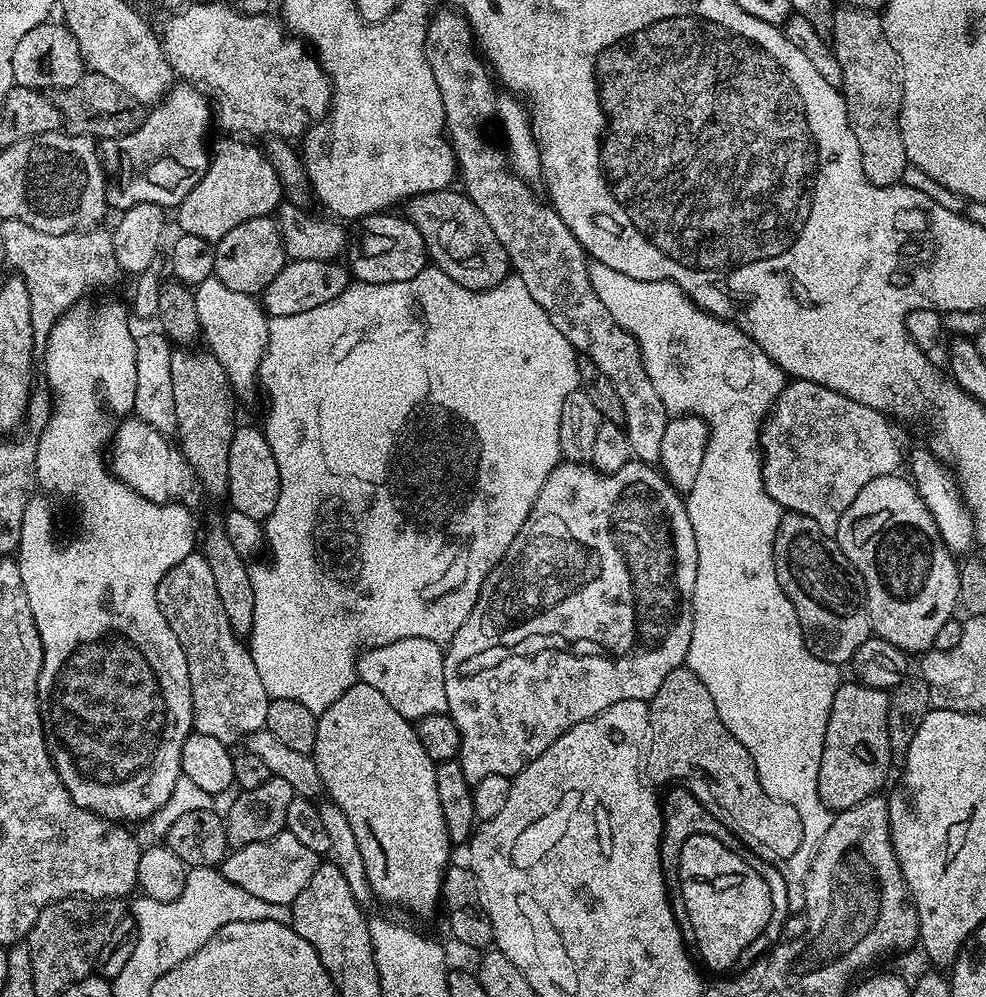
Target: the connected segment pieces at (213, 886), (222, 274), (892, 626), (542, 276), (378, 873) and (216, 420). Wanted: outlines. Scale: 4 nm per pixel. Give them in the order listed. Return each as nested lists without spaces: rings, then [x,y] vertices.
[[[196,867],[188,871],[186,884],[182,894],[168,902],[168,906],[176,906],[178,928],[192,928],[192,934],[208,934],[214,938],[222,926],[238,921],[276,921],[279,925],[291,925],[293,910],[291,905],[263,901],[230,882],[217,867]]]
[[[272,216],[250,218],[250,222],[242,222],[242,226],[234,226],[226,238],[215,241],[216,257],[214,258],[214,276],[222,282],[222,286],[230,286],[230,290],[238,290],[238,294],[256,296],[263,294],[266,286],[274,282],[278,270],[286,263],[282,234]]]
[[[893,474],[883,476],[882,478],[874,478],[874,482],[870,482],[866,486],[862,486],[862,491],[858,493],[858,498],[854,498],[854,502],[850,502],[850,506],[840,515],[838,522],[838,530],[834,537],[836,545],[842,550],[842,554],[846,554],[846,558],[858,570],[858,574],[864,580],[864,593],[868,599],[868,613],[870,614],[870,622],[872,623],[872,631],[877,636],[881,636],[886,642],[890,642],[894,646],[901,648],[903,652],[909,654],[924,654],[935,645],[938,638],[938,630],[945,624],[947,620],[953,619],[954,610],[957,611],[959,601],[959,578],[960,567],[957,557],[954,553],[944,545],[942,534],[938,530],[938,526],[934,522],[934,518],[930,514],[930,510],[926,506],[926,502],[922,502],[922,498],[918,494],[915,484],[904,474]]]
[[[456,10],[447,11],[437,11],[429,20],[424,49],[426,62],[430,62],[430,70],[434,70],[434,82],[438,82],[438,90],[442,94],[444,126],[452,152],[456,155],[456,164],[462,180],[464,176],[463,191],[472,199],[474,206],[482,210],[482,218],[490,222],[490,230],[494,230],[498,242],[502,242],[506,250],[511,271],[520,276],[522,282],[526,282],[530,298],[534,298],[534,302],[538,302],[538,306],[546,310],[554,330],[558,330],[558,334],[562,334],[562,338],[566,338],[566,342],[570,342],[583,359],[594,362],[594,366],[598,366],[598,370],[602,370],[602,374],[610,378],[614,390],[618,390],[618,398],[622,398],[624,411],[623,429],[628,435],[633,457],[642,464],[655,465],[660,458],[662,434],[666,430],[670,414],[666,406],[662,406],[662,398],[658,398],[654,382],[650,382],[646,366],[640,357],[638,342],[629,332],[622,330],[622,326],[614,322],[610,310],[606,310],[598,294],[594,294],[594,286],[588,273],[589,259],[578,238],[574,238],[570,226],[566,226],[566,222],[562,222],[560,215],[547,203],[540,204],[539,198],[528,189],[531,188],[529,181],[510,171],[510,160],[505,149],[499,143],[496,145],[488,141],[488,127],[494,124],[498,116],[497,85],[490,75],[489,65],[474,47],[472,30],[463,15]]]
[[[355,683],[318,716],[318,738],[310,754],[318,766],[323,791],[327,799],[346,814],[346,822],[358,838],[358,850],[362,850],[362,862],[366,866],[366,878],[377,901],[397,904],[416,916],[428,916],[437,911],[441,903],[440,888],[444,885],[444,873],[450,867],[454,845],[448,837],[446,822],[442,818],[442,805],[438,802],[436,781],[437,761],[426,754],[422,742],[418,742],[413,721],[402,718],[374,686]]]
[[[176,346],[170,358],[177,414],[178,447],[200,481],[200,487],[212,496],[227,497],[230,486],[230,442],[238,427],[238,397],[214,354],[196,346]]]

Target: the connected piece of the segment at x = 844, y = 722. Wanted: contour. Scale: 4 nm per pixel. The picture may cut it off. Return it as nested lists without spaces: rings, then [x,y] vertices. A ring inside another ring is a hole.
[[[841,683],[834,694],[834,706],[830,706],[830,718],[826,722],[822,762],[818,766],[818,794],[833,813],[844,812],[877,795],[892,764],[894,741],[888,730],[889,693],[883,688],[851,683]]]

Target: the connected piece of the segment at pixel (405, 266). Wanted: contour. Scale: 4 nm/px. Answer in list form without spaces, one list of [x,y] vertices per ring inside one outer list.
[[[375,212],[372,216],[364,216],[358,223],[355,225],[356,228],[356,236],[351,237],[350,247],[346,252],[346,264],[350,269],[351,275],[355,277],[357,281],[361,284],[385,284],[386,282],[406,282],[409,278],[414,278],[417,274],[422,274],[422,270],[424,268],[429,267],[430,261],[428,259],[428,251],[426,250],[426,246],[424,245],[424,239],[422,238],[422,234],[418,234],[418,230],[414,225],[411,224],[408,219],[406,219],[403,215],[400,216],[392,216],[393,214],[389,214],[388,212]]]

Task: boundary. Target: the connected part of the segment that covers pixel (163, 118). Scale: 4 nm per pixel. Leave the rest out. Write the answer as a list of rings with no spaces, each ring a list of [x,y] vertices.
[[[180,82],[171,87],[164,99],[145,115],[138,130],[121,136],[118,140],[100,140],[98,148],[102,153],[104,174],[108,182],[109,209],[123,210],[130,206],[138,206],[142,202],[178,206],[182,198],[186,198],[186,194],[190,194],[190,190],[194,190],[194,186],[198,186],[198,182],[202,182],[202,178],[208,172],[208,127],[211,124],[214,124],[214,112],[210,107],[209,97],[199,87],[188,82]]]

